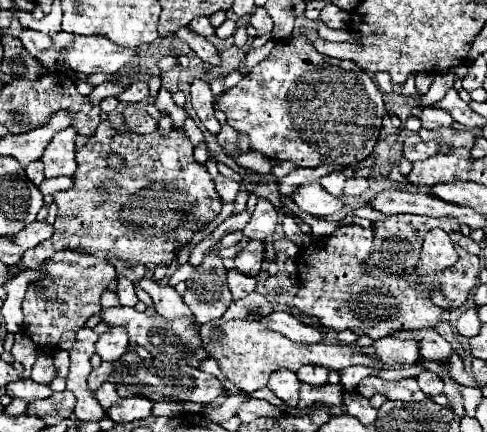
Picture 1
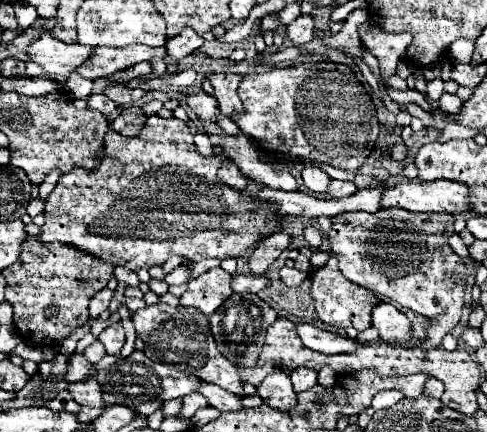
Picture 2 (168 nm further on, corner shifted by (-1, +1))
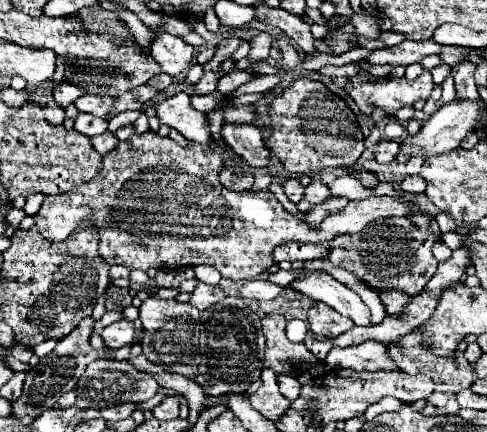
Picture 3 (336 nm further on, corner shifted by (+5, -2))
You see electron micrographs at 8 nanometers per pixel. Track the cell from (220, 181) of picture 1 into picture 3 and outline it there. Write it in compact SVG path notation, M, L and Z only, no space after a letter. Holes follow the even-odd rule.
M223 168L219 178L221 178L221 184L233 192L245 192L253 188L253 176L237 176L229 168Z

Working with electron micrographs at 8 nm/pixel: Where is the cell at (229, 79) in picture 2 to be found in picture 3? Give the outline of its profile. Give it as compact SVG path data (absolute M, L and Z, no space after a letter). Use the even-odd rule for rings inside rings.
M225 124L223 126L223 140L239 154L249 166L265 168L269 166L271 152L265 146L265 136L257 126L247 124Z

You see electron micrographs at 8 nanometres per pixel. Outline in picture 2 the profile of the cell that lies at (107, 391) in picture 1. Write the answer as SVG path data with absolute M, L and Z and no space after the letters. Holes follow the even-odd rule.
M89 379L85 383L71 383L69 393L79 405L89 405L89 407L99 407L99 409L105 407L103 397L101 397L101 385L97 383L97 379Z

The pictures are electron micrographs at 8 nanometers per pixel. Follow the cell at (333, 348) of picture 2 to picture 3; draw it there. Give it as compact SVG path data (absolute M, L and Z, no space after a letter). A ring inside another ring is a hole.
M369 340L363 342L359 346L351 346L351 348L333 348L327 358L325 364L329 368L351 368L351 370L367 370L367 372L377 372L377 370L399 370L397 364L391 360L389 354L389 344L387 342L377 342L377 340Z

